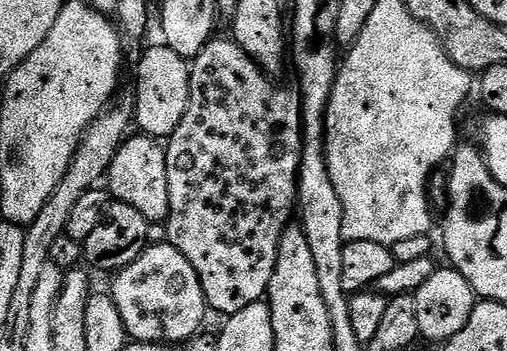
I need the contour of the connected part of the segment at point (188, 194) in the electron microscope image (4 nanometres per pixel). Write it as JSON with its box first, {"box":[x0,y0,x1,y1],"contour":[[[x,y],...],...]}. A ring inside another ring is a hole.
{"box":[165,38,303,318],"contour":[[[212,38],[206,46],[190,61],[191,89],[189,102],[177,130],[166,141],[167,173],[169,174],[169,214],[165,221],[167,228],[166,243],[172,244],[182,256],[197,270],[197,278],[201,282],[201,290],[207,299],[207,307],[212,313],[220,312],[223,318],[236,316],[245,306],[260,303],[266,297],[267,287],[273,278],[273,270],[277,266],[277,254],[281,246],[281,238],[292,223],[291,215],[296,215],[299,198],[299,167],[303,157],[303,103],[294,87],[282,88],[267,73],[263,72],[251,58],[241,50],[234,39],[219,40]]]}

